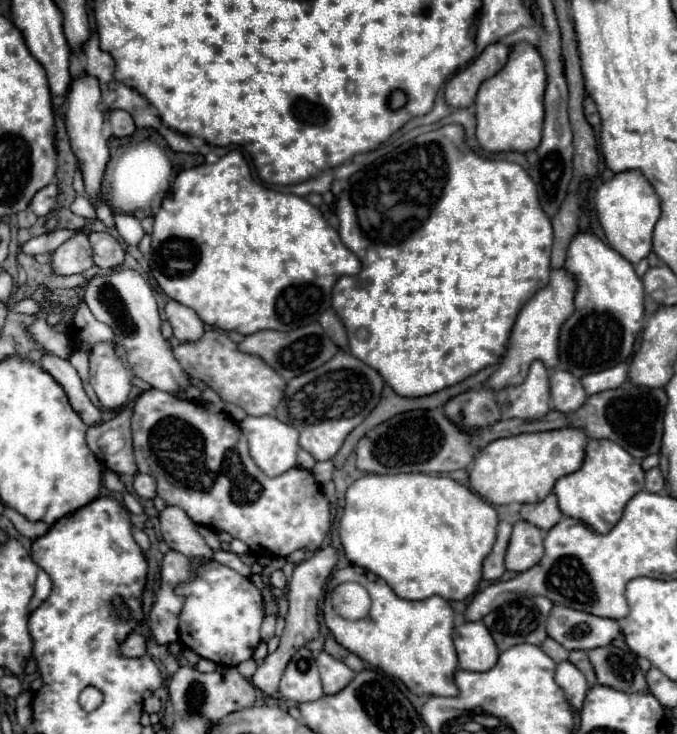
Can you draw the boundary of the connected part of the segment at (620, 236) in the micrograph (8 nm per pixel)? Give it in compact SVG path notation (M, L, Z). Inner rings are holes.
M639 171L617 173L611 181L601 183L595 193L595 211L605 231L607 243L627 261L637 265L641 259L645 259L651 253L653 227L661 217L661 207L653 187Z

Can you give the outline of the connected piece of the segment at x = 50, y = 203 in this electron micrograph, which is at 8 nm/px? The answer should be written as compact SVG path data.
M49 183L47 187L43 187L41 191L37 191L37 195L31 201L31 209L37 217L47 217L57 205L57 183Z

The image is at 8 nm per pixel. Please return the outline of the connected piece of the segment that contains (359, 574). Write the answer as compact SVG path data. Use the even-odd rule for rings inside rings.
M357 565L337 569L331 575L329 583L331 587L327 589L323 619L339 645L355 653L367 665L387 673L393 679L403 681L407 689L415 695L439 695L439 697L459 695L457 685L453 683L457 671L457 653L453 651L453 637L451 637L455 613L445 599L441 597L429 597L423 601L401 599L379 575L373 575L371 571ZM347 581L363 585L371 597L371 611L365 619L359 621L343 619L331 607L333 585Z

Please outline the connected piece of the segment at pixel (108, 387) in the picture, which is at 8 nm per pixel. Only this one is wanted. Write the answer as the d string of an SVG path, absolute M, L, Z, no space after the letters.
M97 343L89 355L91 379L101 407L113 411L127 403L131 391L131 375L125 363L115 355L107 343Z

